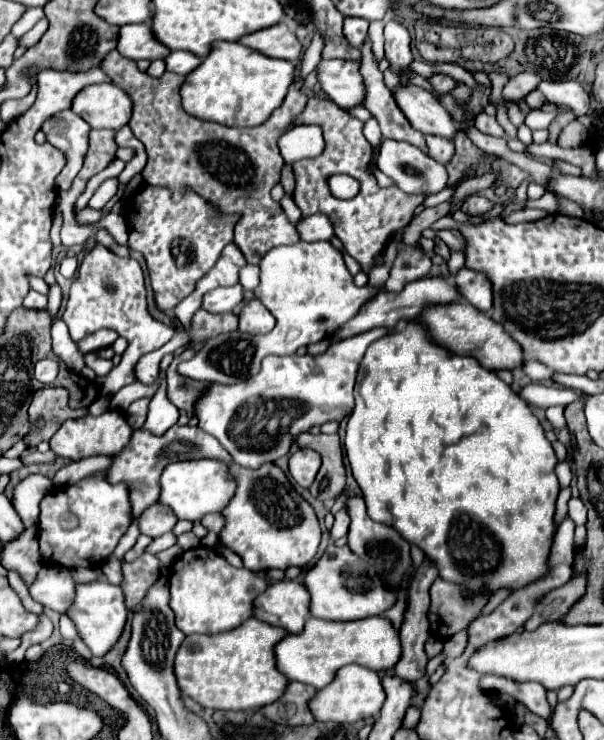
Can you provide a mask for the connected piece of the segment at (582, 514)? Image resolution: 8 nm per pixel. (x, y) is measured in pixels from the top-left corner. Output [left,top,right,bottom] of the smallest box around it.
[568,498,586,524]

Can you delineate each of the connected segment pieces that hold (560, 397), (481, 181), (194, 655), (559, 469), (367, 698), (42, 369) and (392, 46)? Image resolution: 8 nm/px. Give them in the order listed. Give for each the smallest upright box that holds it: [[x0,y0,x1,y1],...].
[[522,384,578,408],[450,174,498,208],[174,618,288,710],[556,460,572,488],[310,666,386,724],[36,358,58,384],[384,20,412,72]]

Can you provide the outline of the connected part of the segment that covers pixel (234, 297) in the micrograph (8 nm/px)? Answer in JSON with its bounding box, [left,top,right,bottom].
[202,286,242,314]

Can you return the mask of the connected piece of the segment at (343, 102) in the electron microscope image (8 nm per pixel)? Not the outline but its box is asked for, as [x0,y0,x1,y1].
[318,60,366,110]

